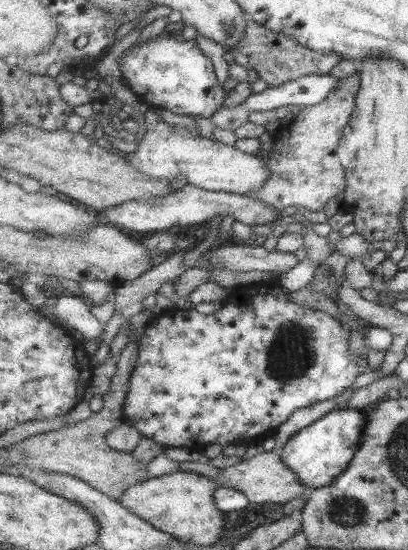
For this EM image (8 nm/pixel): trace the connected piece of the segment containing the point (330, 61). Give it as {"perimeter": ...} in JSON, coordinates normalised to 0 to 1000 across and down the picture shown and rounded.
{"perimeter":[[[615,35],[608,36],[603,67],[593,71],[593,82],[583,82],[583,89],[571,89],[569,98],[581,116],[603,127],[620,125],[659,160],[681,160],[752,138],[806,136],[843,109],[828,96],[765,93],[696,60],[657,58],[647,47]]]}

